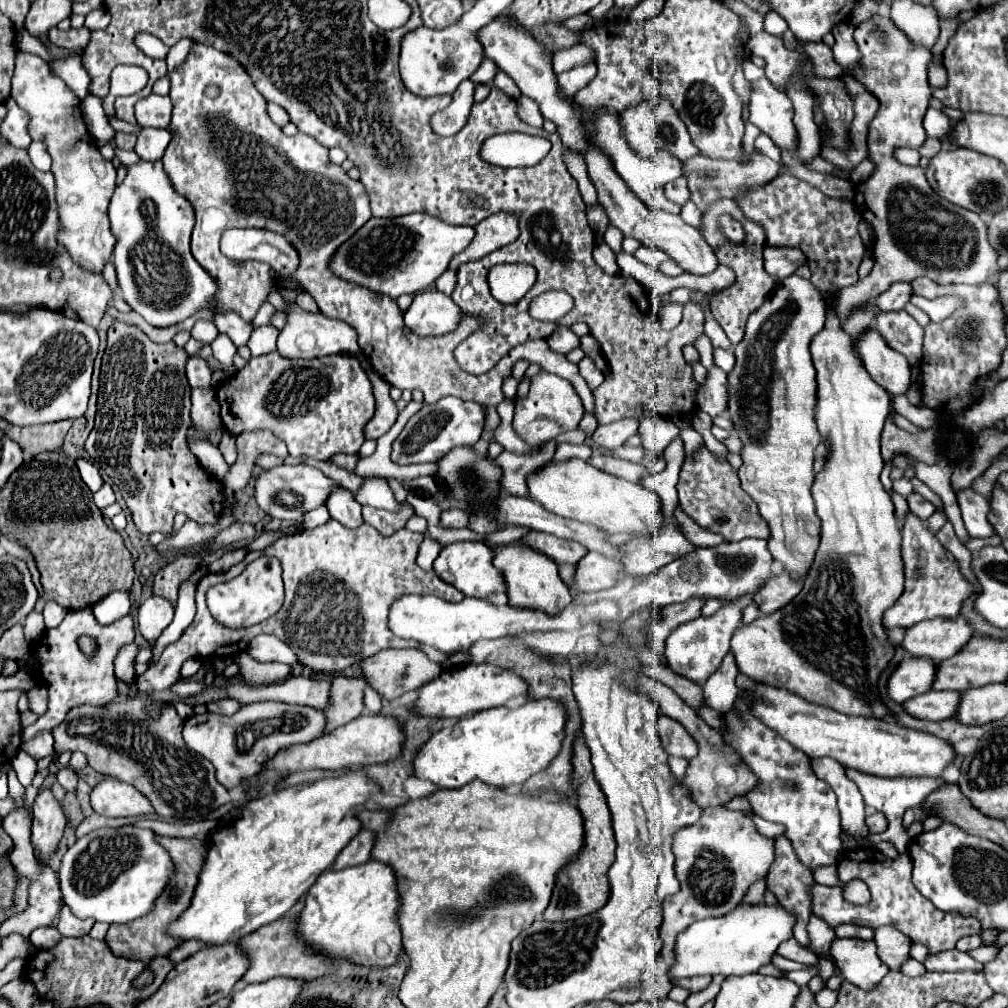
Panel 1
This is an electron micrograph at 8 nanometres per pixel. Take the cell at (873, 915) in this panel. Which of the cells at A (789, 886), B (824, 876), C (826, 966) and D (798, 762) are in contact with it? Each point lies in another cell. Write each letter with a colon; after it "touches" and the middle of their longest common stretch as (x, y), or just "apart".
A: touches (811, 898)
B: touches (835, 885)
C: apart
D: touches (841, 859)

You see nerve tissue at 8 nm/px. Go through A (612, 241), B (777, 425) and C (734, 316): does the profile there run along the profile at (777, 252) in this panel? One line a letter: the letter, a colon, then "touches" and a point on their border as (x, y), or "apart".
A: apart
B: touches (786, 277)
C: touches (764, 266)

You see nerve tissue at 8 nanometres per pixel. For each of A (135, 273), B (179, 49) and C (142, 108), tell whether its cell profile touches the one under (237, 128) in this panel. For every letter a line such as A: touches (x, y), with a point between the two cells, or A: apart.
A: touches (191, 251)
B: touches (184, 58)
C: touches (171, 110)

